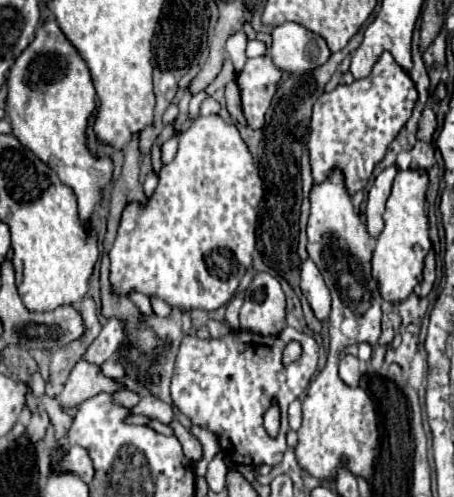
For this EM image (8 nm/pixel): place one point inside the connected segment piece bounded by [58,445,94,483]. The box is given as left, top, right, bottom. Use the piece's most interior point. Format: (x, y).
(77, 460)

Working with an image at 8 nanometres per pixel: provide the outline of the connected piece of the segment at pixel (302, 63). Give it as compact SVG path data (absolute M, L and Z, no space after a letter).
M294 21L274 27L272 39L270 57L282 71L304 73L326 63L332 55L322 35L314 35Z

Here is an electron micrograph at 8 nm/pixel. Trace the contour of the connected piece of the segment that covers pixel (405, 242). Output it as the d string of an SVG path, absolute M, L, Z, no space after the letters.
M422 169L398 171L398 175L394 177L392 193L386 201L384 229L376 239L372 255L372 277L376 279L384 301L390 303L404 301L422 281L424 257L432 247L428 237L428 217L424 211L426 189L428 189L428 175Z

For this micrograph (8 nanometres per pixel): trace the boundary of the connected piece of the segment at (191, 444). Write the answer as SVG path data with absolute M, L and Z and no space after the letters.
M174 421L170 427L174 429L174 435L178 437L182 449L184 449L184 455L186 455L190 461L198 463L198 461L202 459L202 445L200 445L200 441L198 441L188 429L184 429L178 421Z

